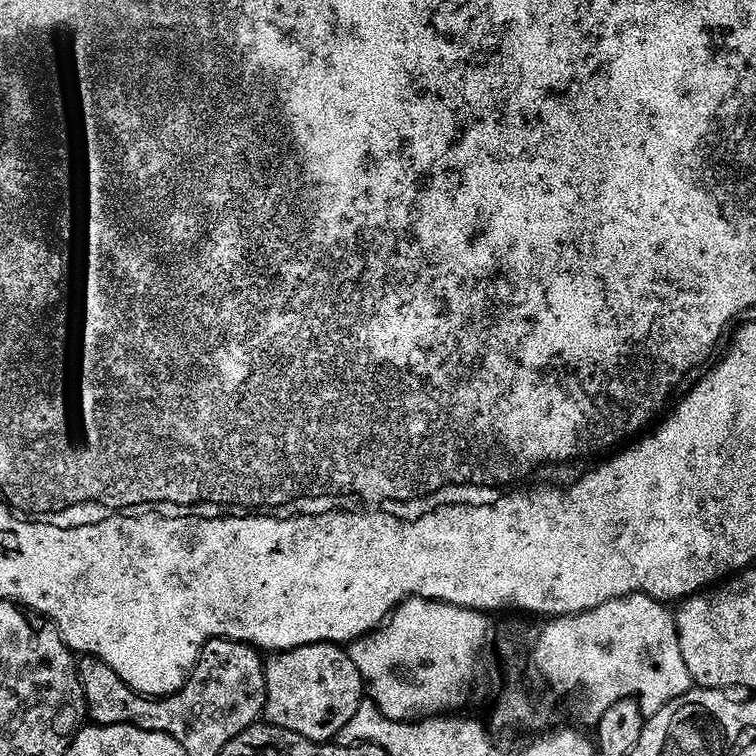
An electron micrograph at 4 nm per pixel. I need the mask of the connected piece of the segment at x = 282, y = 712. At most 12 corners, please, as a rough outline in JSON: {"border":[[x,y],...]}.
{"border":[[338,644],[264,665],[267,723],[321,742],[366,700]]}

